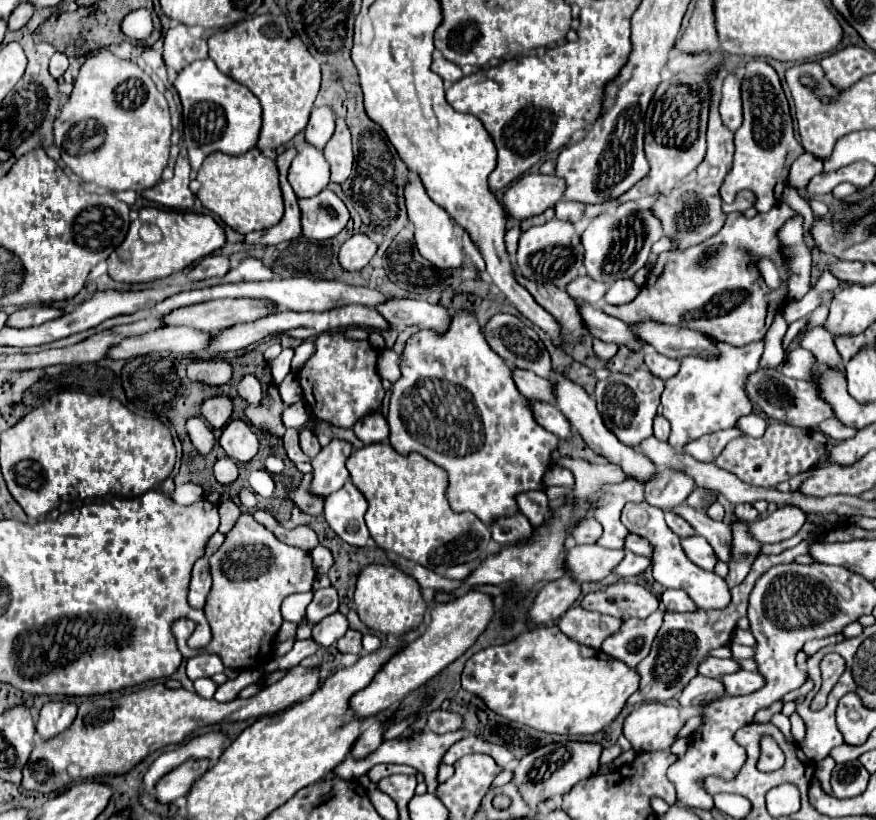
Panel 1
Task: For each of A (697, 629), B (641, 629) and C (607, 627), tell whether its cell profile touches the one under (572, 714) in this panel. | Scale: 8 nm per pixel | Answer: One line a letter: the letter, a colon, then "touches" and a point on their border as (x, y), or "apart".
A: touches (638, 683)
B: touches (617, 659)
C: touches (573, 639)

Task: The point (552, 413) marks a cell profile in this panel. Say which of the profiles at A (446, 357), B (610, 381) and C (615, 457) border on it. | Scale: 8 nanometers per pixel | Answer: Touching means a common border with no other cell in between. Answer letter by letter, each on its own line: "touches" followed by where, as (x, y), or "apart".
A: touches (539, 423)
B: apart
C: touches (565, 416)

